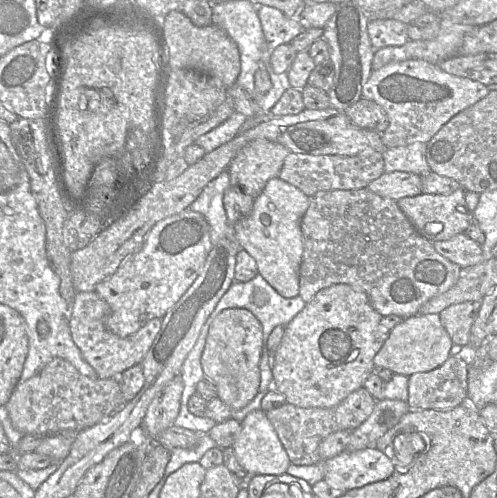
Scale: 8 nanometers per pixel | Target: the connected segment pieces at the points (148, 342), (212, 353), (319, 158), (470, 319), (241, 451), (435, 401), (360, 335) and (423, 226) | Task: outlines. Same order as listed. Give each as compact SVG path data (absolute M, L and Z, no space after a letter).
M95 291L76 292L70 305L69 327L72 339L100 379L117 378L126 369L139 365L153 344L162 324L161 318L154 318L146 322L136 333L119 337L105 326L105 318L109 313L109 305Z
M225 309L215 317L209 327L201 356L202 369L205 377L215 384L218 397L233 412L246 407L259 392L262 348L261 324L247 309Z
M365 149L354 156L310 155L290 152L284 160L278 177L311 197L319 191L366 188L370 182L383 173L382 153L373 149Z
M469 301L449 305L439 313L442 326L453 344L468 346L470 330L480 309L480 302Z
M262 408L247 414L232 448L242 467L254 476L278 476L286 473L291 464Z
M449 356L435 369L408 377L410 410L445 410L467 402L467 356Z
M334 284L319 290L284 328L280 345L273 354L272 388L285 397L285 403L297 407L337 405L351 392L363 387L367 377L375 371L373 359L388 337L380 327L381 317L368 296L348 284Z
M459 188L450 194L419 194L397 200L397 205L410 220L414 228L426 239L445 241L467 228L472 213L465 202L465 190Z

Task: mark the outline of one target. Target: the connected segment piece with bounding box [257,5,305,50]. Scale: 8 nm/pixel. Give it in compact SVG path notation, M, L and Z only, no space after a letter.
M258 6L257 15L269 50L290 43L305 30L296 17L287 18L280 10L271 6Z

